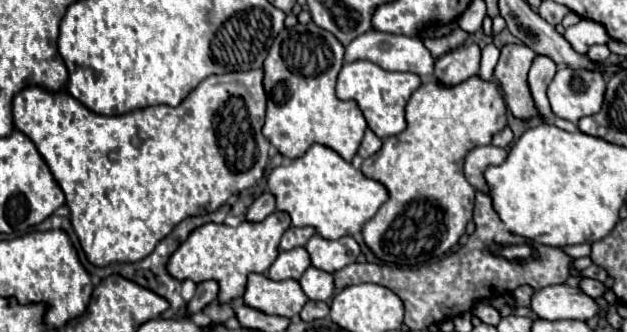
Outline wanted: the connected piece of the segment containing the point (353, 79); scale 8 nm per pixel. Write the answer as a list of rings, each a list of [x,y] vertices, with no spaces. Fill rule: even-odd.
[[[373,62],[343,64],[337,80],[337,96],[343,100],[355,100],[367,120],[367,126],[379,136],[395,136],[405,130],[405,104],[409,96],[421,86],[421,78],[411,72],[389,72]]]

